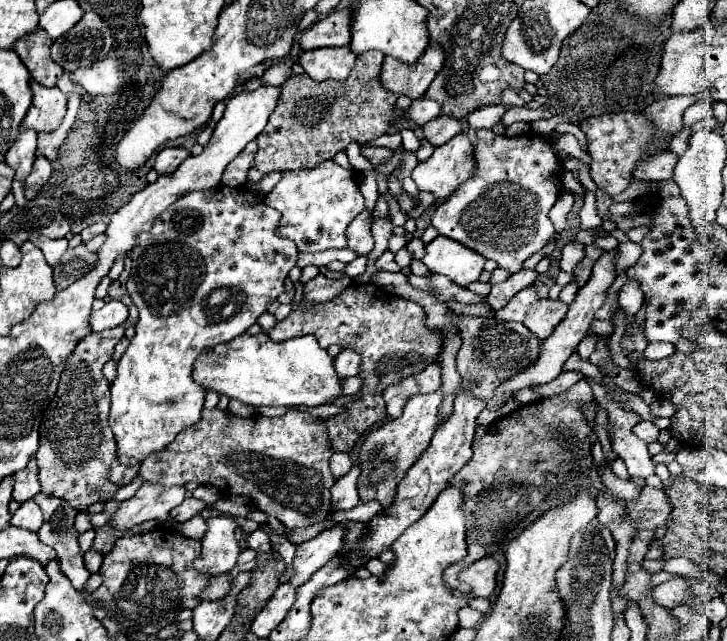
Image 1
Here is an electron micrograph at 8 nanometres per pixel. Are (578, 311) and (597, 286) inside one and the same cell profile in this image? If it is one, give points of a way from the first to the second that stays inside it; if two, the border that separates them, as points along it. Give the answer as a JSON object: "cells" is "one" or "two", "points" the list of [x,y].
{"cells":"one","points":[[588,298]]}

